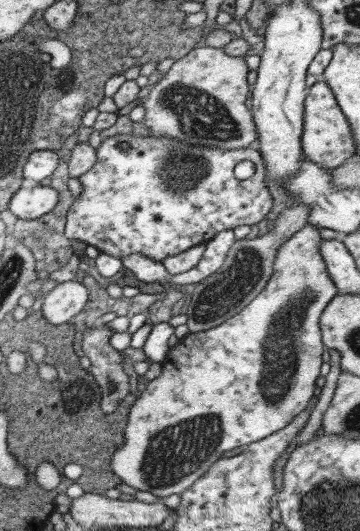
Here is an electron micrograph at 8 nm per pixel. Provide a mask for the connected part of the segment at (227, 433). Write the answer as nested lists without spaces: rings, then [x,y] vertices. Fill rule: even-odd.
[[[307,223],[305,226],[302,226],[296,233],[289,236],[289,240],[285,240],[279,246],[272,265],[271,277],[269,277],[269,281],[267,281],[261,292],[254,296],[252,302],[243,306],[241,311],[237,312],[233,317],[209,330],[187,333],[185,337],[178,341],[174,348],[168,349],[159,376],[148,382],[147,388],[141,392],[131,405],[128,419],[126,420],[126,427],[124,428],[124,442],[122,447],[117,449],[110,458],[110,470],[120,478],[123,484],[141,490],[141,492],[149,492],[149,494],[153,494],[158,499],[165,498],[169,494],[179,494],[188,486],[191,486],[191,483],[195,482],[210,467],[212,462],[219,459],[223,452],[233,450],[237,446],[244,447],[280,431],[314,399],[313,390],[316,386],[316,379],[320,377],[321,354],[323,354],[323,349],[325,348],[320,339],[319,318],[325,306],[336,294],[336,287],[329,279],[323,259],[317,252],[319,241],[321,241],[321,238],[315,225]]]

